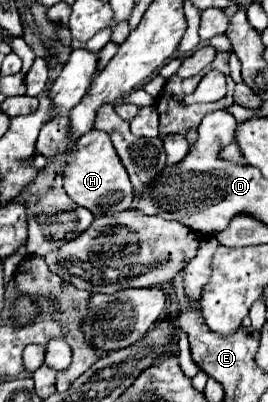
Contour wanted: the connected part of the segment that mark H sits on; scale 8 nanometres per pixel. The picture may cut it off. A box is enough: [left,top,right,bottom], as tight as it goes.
[62,129,134,209]

